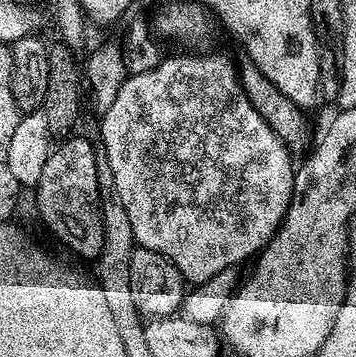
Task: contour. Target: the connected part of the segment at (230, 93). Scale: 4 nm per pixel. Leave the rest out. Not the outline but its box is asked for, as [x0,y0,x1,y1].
[101,53,295,283]

